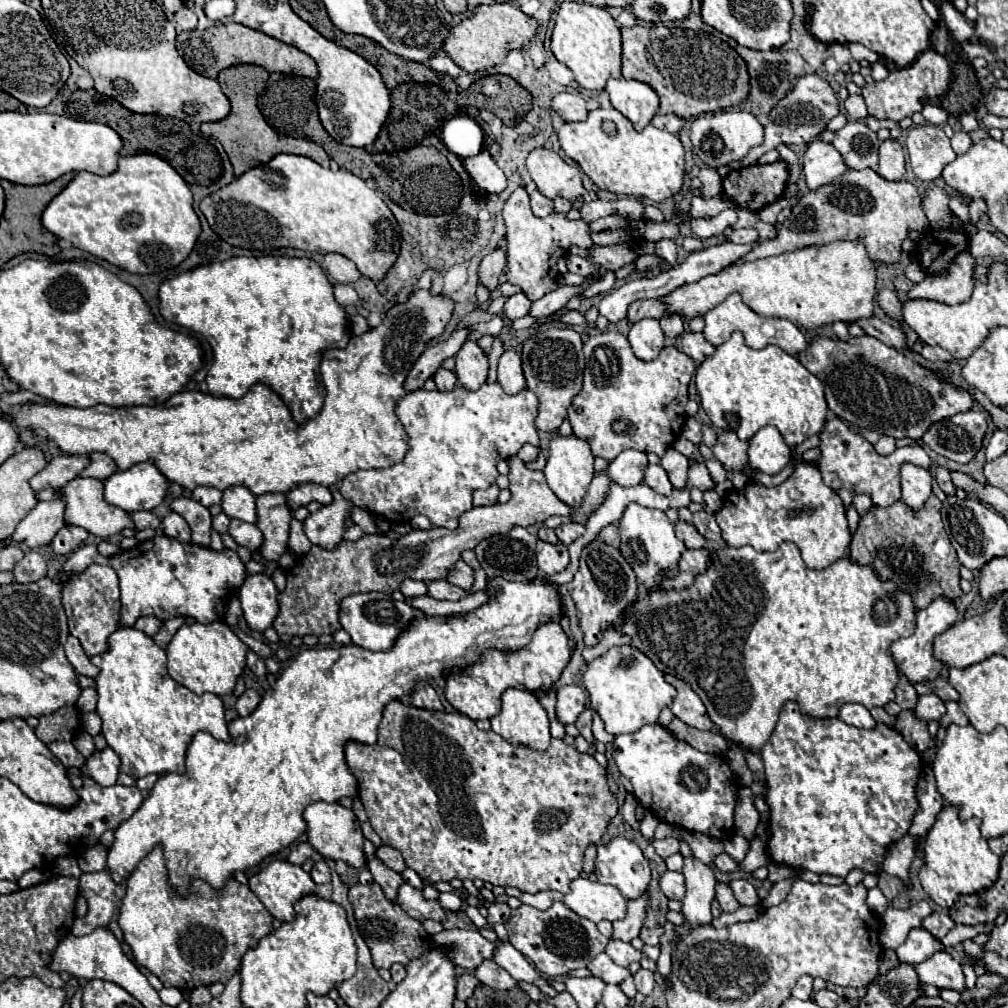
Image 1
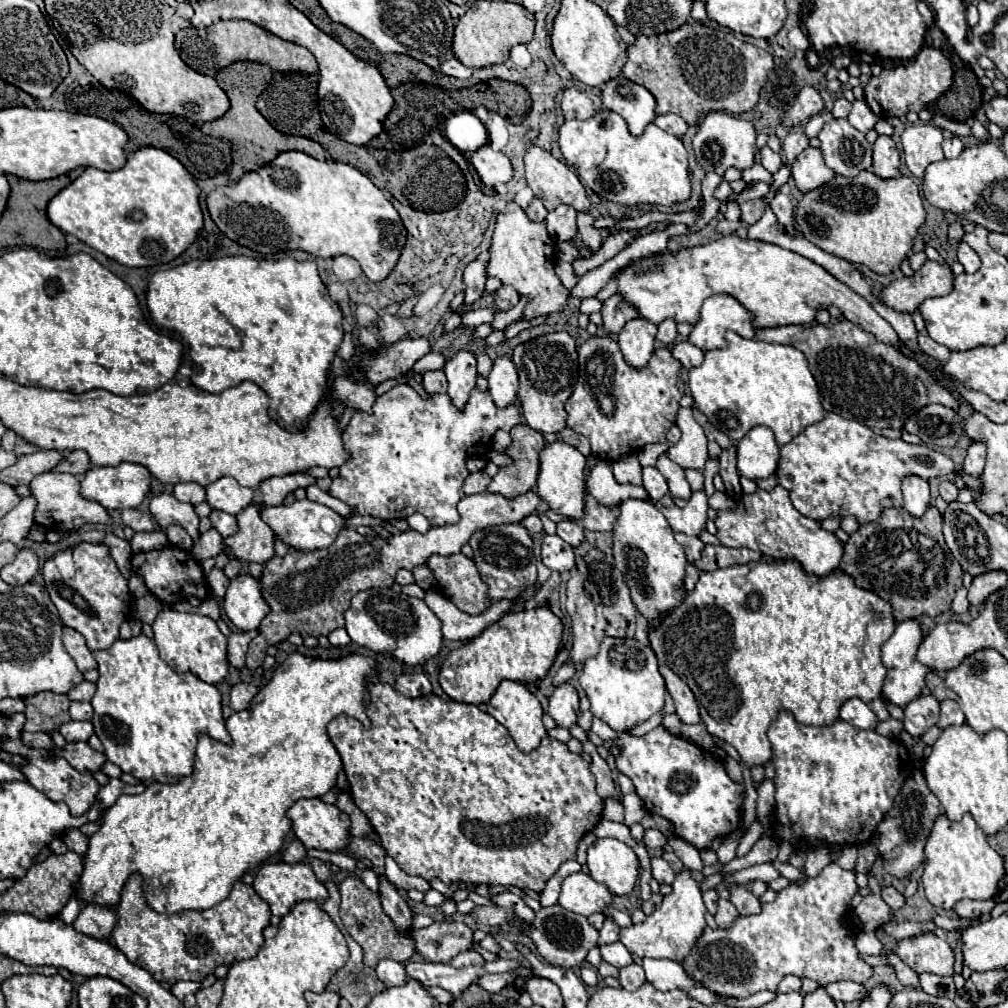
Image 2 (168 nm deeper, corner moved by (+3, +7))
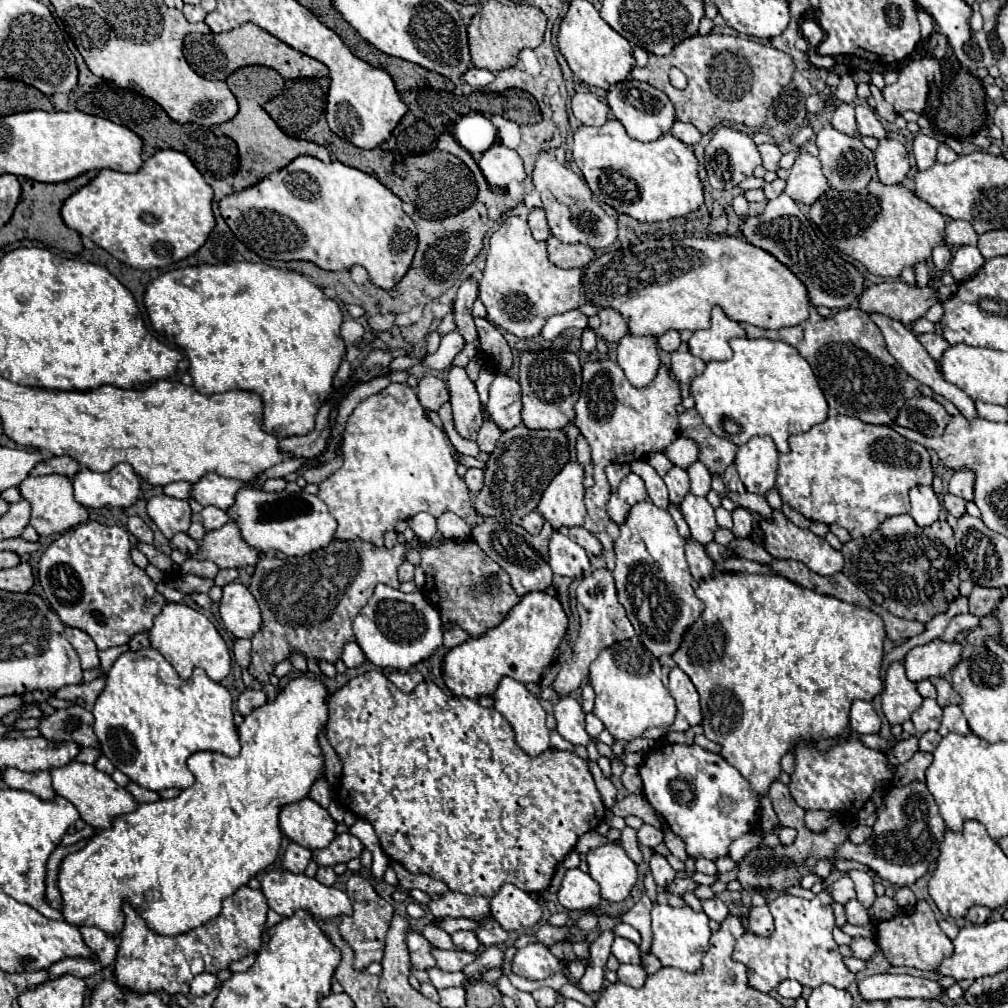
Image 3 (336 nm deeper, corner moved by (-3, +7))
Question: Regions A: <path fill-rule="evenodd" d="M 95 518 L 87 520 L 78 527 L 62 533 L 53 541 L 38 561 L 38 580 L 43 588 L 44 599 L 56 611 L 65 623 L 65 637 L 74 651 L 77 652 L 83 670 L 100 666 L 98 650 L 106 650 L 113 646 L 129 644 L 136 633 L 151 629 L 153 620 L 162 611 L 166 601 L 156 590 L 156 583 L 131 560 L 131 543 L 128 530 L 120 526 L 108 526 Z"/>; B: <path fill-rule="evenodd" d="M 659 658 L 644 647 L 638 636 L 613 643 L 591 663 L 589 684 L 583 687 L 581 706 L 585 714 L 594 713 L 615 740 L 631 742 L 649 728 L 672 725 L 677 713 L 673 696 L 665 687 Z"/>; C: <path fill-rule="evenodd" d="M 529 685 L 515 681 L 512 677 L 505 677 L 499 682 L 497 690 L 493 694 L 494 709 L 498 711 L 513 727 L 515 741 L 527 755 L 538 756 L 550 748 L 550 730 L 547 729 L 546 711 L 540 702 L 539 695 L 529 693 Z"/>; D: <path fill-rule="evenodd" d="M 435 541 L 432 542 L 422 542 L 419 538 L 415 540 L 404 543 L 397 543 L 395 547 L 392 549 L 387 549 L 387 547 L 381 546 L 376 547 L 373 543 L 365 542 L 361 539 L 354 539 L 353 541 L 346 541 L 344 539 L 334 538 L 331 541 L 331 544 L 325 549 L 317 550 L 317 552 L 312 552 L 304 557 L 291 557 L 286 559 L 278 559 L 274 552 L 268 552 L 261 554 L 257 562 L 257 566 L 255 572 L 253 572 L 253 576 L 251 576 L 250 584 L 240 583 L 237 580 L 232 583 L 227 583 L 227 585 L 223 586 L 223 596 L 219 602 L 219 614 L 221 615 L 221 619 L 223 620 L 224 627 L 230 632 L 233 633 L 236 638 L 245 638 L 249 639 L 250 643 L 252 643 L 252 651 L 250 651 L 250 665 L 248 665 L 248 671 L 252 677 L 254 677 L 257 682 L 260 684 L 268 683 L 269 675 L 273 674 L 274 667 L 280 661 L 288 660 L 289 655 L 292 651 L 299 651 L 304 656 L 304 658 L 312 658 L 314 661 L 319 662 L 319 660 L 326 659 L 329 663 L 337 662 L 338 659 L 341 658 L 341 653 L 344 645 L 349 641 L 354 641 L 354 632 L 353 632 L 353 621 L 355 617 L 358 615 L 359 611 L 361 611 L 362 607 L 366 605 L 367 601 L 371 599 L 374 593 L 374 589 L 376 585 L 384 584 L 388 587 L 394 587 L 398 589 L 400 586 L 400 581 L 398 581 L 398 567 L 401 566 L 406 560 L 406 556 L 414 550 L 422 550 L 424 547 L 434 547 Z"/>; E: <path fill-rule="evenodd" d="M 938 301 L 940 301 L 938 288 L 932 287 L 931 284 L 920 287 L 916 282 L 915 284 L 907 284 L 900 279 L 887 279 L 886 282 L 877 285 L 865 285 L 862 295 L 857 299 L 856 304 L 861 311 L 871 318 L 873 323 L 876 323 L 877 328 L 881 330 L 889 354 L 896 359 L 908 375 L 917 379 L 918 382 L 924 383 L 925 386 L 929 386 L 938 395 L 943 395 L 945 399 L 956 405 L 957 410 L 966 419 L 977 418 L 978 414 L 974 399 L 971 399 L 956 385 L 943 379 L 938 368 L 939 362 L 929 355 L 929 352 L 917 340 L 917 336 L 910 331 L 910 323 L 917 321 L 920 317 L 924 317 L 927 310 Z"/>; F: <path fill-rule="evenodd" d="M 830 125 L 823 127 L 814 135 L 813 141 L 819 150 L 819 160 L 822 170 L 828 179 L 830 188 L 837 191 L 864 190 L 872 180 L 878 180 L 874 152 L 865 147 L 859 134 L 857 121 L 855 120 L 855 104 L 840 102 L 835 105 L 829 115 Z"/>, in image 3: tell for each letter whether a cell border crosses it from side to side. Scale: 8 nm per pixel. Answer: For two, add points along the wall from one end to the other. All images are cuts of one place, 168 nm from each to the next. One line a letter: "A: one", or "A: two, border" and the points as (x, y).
A: two, border (66, 626), (80, 628), (93, 641), (97, 650)
B: two, border (589, 682), (594, 693), (592, 712)
C: one
D: two, border (248, 584), (248, 589), (258, 604), (261, 615), (260, 627), (250, 639)
E: two, border (867, 315), (870, 312), (886, 314), (908, 327)
F: two, border (830, 125), (847, 134), (859, 137)

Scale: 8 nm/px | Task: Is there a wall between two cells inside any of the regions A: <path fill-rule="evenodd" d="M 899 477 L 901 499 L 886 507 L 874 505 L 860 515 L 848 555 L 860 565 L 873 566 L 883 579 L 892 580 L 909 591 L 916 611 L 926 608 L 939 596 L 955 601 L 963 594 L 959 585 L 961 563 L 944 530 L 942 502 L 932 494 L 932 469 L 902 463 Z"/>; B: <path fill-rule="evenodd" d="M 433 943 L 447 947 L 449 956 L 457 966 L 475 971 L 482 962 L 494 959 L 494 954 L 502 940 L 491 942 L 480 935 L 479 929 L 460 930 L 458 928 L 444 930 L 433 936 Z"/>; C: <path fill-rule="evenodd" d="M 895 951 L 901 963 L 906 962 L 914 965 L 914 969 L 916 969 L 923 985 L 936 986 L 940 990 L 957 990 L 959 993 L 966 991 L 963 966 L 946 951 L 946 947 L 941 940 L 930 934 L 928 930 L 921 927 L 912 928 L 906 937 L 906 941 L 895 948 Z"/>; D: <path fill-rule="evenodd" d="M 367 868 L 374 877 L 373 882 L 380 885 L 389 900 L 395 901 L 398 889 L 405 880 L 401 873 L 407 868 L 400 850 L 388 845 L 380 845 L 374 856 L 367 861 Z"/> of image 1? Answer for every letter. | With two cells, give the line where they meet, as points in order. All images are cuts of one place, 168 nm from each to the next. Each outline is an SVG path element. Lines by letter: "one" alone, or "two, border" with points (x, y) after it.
A: two, border (931, 493), (914, 510), (900, 499)
B: one
C: two, border (945, 951), (937, 951), (914, 965)
D: two, border (375, 852), (389, 867), (400, 873)

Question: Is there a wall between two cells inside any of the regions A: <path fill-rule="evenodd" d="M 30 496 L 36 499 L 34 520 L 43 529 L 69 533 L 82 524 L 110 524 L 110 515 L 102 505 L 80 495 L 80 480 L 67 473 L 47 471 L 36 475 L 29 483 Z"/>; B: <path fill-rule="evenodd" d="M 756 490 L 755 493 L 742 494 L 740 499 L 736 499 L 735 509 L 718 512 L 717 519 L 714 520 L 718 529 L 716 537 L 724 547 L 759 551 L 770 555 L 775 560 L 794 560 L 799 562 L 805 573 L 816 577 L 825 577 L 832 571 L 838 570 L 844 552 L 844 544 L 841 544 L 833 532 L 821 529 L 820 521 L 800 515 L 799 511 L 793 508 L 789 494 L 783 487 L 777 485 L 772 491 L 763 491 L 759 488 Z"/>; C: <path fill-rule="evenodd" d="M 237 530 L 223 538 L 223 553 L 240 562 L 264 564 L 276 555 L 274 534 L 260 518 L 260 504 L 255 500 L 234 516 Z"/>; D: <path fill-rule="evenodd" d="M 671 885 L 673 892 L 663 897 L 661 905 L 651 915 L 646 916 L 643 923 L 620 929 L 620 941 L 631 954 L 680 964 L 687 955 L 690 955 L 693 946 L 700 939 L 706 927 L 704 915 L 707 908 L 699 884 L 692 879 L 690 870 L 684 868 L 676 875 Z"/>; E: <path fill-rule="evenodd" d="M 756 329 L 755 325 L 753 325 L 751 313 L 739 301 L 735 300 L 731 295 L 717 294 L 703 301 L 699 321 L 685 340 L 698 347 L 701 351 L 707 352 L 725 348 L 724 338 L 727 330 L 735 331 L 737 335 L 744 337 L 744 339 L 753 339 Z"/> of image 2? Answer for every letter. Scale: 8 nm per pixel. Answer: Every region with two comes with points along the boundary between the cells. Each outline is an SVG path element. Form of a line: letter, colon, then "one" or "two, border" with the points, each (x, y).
A: one
B: one
C: one
D: one
E: one

